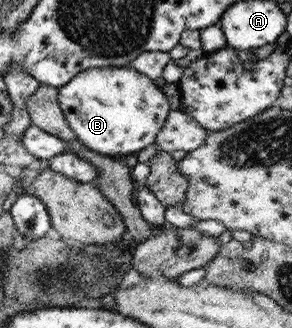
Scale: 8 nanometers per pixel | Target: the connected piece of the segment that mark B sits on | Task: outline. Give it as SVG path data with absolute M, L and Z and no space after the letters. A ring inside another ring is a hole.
M130 67L89 68L76 73L66 84L58 88L56 102L74 136L87 149L111 157L136 155L147 145L152 145L170 112L169 101L155 84L155 80Z

